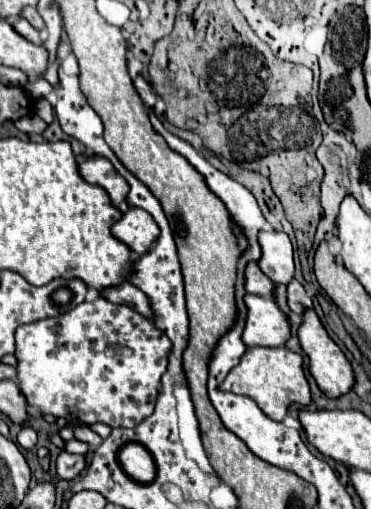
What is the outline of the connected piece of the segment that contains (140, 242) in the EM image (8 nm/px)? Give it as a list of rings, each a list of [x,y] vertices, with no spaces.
[[[131,207],[127,209],[127,213],[123,213],[121,221],[113,225],[111,233],[121,243],[125,243],[131,251],[135,251],[137,255],[143,255],[155,243],[159,235],[159,227],[147,211]]]

